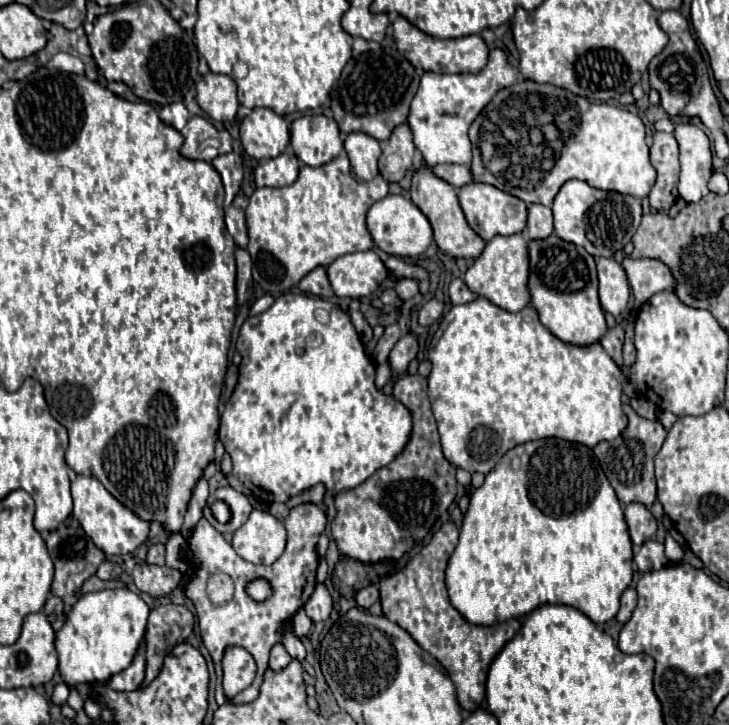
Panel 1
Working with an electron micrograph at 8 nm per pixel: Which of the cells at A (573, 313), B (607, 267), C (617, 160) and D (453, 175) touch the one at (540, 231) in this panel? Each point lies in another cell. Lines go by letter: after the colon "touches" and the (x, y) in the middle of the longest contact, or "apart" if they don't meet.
A: touches (541, 238)
B: apart
C: touches (539, 203)
D: apart

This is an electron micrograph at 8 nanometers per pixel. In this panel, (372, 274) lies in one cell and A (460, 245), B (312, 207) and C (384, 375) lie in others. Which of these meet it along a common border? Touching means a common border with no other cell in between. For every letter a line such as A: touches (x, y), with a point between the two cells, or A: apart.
A: apart
B: touches (346, 253)
C: apart

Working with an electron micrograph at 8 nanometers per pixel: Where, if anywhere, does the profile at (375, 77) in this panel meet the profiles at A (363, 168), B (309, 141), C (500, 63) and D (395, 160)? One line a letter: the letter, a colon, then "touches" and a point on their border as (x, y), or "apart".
A: touches (365, 133)
B: touches (338, 126)
C: touches (413, 96)
D: touches (392, 130)

